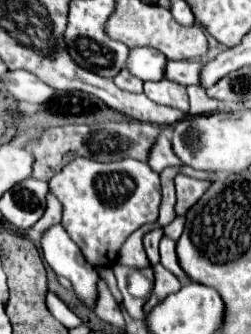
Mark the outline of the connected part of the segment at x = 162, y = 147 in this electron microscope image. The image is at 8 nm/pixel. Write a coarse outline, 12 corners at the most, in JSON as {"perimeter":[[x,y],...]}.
{"perimeter":[[166,135],[150,149],[148,165],[160,173],[170,165],[182,165],[172,153]]}

